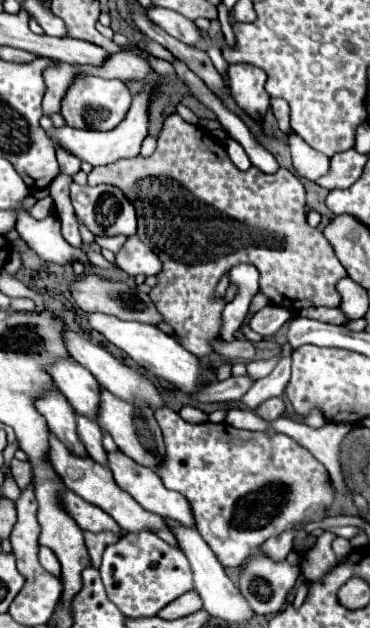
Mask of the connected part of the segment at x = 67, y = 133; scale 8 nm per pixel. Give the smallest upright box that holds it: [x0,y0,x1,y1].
[51,83,157,165]

